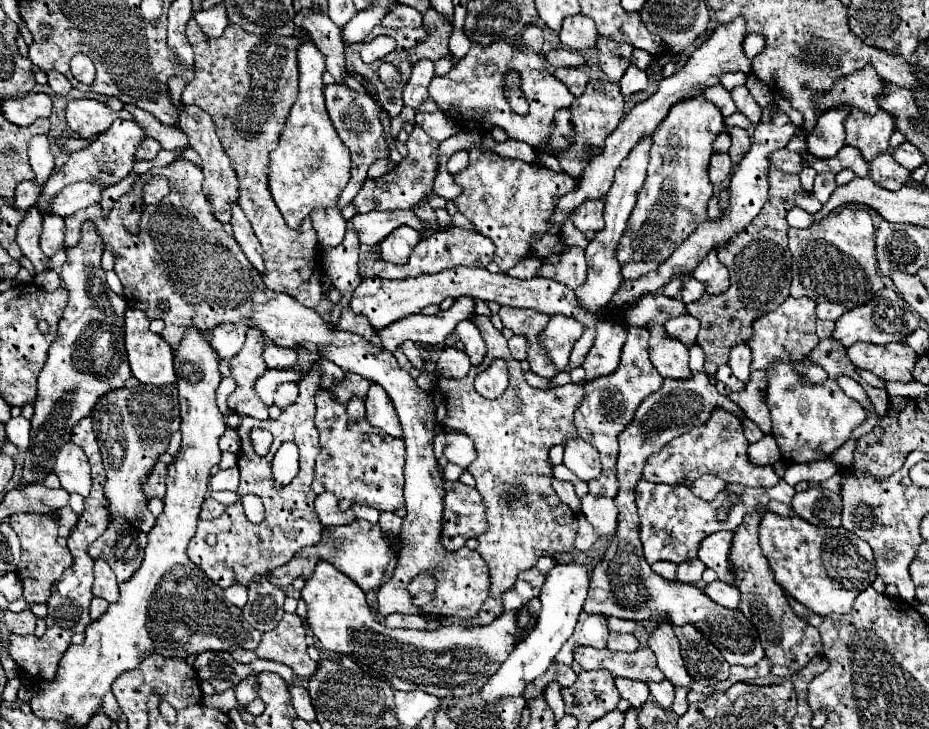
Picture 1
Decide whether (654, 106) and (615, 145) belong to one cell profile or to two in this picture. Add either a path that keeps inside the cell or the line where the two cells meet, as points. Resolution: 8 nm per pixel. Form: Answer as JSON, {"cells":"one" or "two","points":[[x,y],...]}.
{"cells":"one","points":[[630,124]]}

